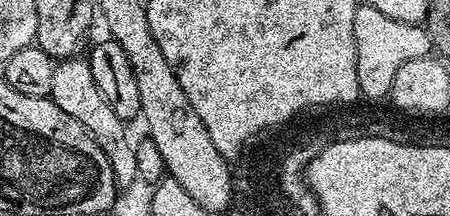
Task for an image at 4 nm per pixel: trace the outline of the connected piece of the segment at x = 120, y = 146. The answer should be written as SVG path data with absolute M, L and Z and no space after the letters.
M73 57L57 62L54 69L54 81L50 85L50 98L53 103L62 109L62 113L70 113L74 121L82 124L94 137L94 141L106 153L110 165L114 171L114 177L121 188L130 185L138 176L138 161L134 161L136 148L133 140L128 140L128 131L125 120L110 109L106 97L98 93L98 85L94 85L94 73L90 73L90 65L87 58Z

